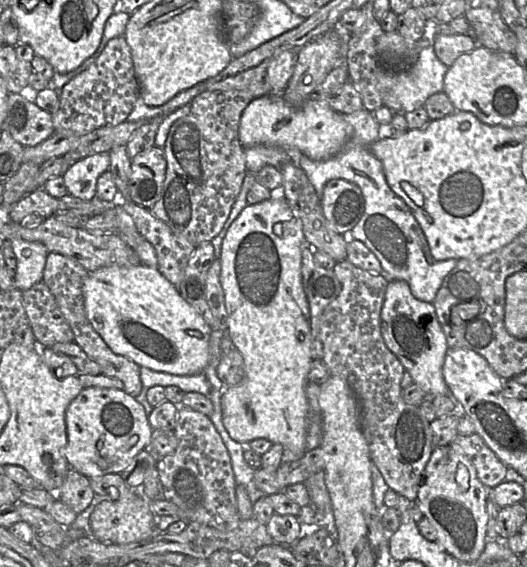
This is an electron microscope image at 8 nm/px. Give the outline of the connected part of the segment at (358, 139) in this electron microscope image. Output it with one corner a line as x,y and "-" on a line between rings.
363,108
351,114
342,114
342,118
353,128
354,135
338,154
316,161
298,150
284,151
291,158
291,162
304,170
319,196
327,182
333,179
346,180
359,186
365,199
365,210
353,229
343,234
345,241
348,244
354,240
361,241
375,254
390,279
405,281
415,298
432,303
444,278
459,260
438,261
433,258
427,239
412,211
389,187
381,161
369,148
373,142
381,139
381,125
373,113

